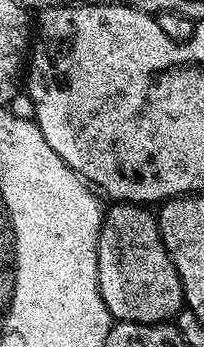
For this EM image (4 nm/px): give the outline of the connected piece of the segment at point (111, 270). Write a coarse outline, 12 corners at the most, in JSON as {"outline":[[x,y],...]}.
{"outline":[[109,205],[98,288],[113,319],[167,323],[184,289],[147,205]]}

